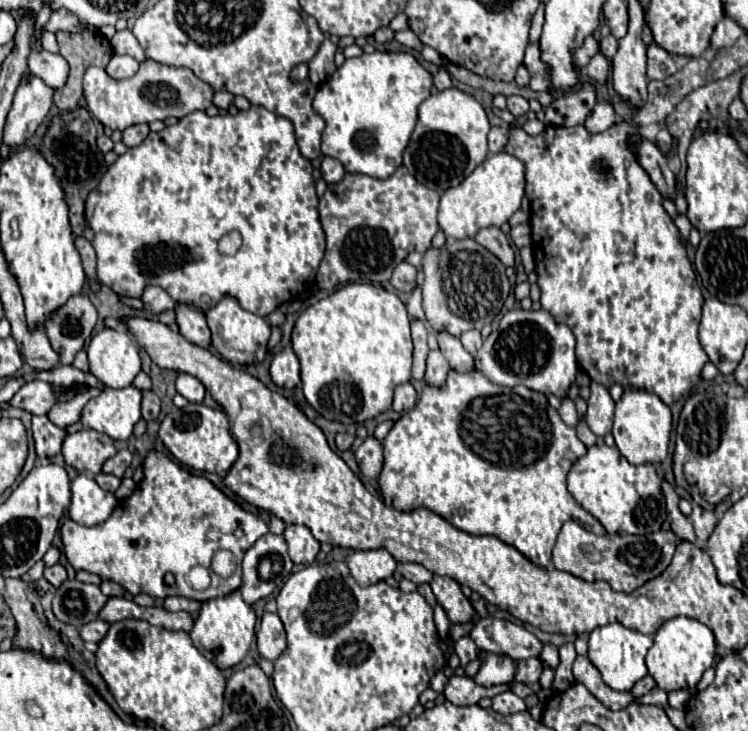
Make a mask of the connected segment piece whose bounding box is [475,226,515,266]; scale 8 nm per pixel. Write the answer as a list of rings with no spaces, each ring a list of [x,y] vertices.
[[[497,226],[479,230],[477,236],[475,236],[475,242],[481,244],[483,248],[487,248],[491,254],[495,254],[505,266],[513,266],[515,254],[513,254],[513,250],[511,250],[505,234]]]

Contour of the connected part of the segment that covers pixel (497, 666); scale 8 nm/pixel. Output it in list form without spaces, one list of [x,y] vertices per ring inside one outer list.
[[[479,652],[483,658],[483,664],[479,672],[475,674],[475,682],[481,686],[497,686],[497,684],[509,684],[515,676],[515,664],[509,656]]]

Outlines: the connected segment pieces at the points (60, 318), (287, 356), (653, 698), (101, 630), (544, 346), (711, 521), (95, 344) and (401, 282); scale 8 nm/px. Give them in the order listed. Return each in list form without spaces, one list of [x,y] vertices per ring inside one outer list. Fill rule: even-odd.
[[[85,294],[73,296],[63,308],[59,308],[45,326],[45,334],[51,348],[59,352],[61,364],[71,364],[75,354],[91,338],[97,322],[97,310]]]
[[[285,348],[271,358],[271,380],[279,388],[295,388],[299,380],[299,360],[293,348]]]
[[[653,688],[649,694],[639,698],[643,704],[653,704],[653,706],[667,706],[667,692],[661,688]]]
[[[93,620],[93,622],[89,622],[89,624],[85,624],[85,626],[81,628],[81,638],[83,638],[85,642],[101,642],[103,636],[107,634],[107,630],[109,630],[109,624],[107,624],[107,622],[103,622],[103,620]]]
[[[509,310],[501,318],[499,328],[489,334],[477,352],[475,370],[483,372],[493,384],[509,388],[523,384],[535,392],[553,394],[563,400],[579,372],[573,332],[557,324],[547,310]]]
[[[693,504],[693,512],[691,512],[691,524],[695,528],[697,534],[697,542],[705,544],[717,524],[717,518],[713,514],[713,510],[703,510],[699,504]]]
[[[103,328],[101,332],[97,332],[89,346],[89,368],[91,374],[103,382],[109,388],[125,388],[131,386],[133,378],[141,372],[141,358],[139,358],[139,348],[133,342],[133,338],[127,332],[117,332],[113,328]]]
[[[401,262],[391,276],[391,284],[401,292],[411,292],[415,288],[415,276],[417,276],[417,268],[407,262]]]

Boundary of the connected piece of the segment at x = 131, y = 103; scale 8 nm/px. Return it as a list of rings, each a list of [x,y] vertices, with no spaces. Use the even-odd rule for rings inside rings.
[[[145,58],[139,72],[127,80],[113,80],[101,68],[87,68],[83,78],[83,92],[89,112],[111,130],[125,130],[133,124],[149,124],[169,116],[185,118],[195,110],[205,110],[213,104],[213,88],[199,80],[189,68],[175,68]]]

